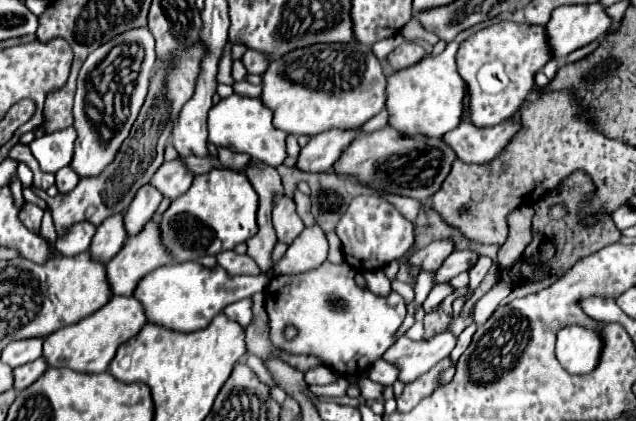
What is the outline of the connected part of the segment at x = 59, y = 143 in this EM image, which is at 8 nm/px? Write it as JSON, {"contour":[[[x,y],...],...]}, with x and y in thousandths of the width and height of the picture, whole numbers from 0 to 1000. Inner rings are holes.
{"contour":[[[115,299],[99,304],[99,309],[86,309],[80,318],[58,328],[49,342],[49,356],[52,356],[52,371],[64,390],[64,404],[90,409],[99,394],[105,394],[115,375],[118,328],[121,328],[121,314]]]}

